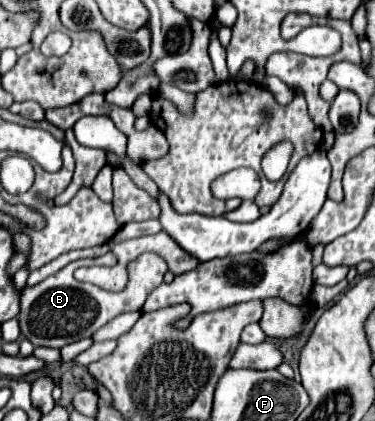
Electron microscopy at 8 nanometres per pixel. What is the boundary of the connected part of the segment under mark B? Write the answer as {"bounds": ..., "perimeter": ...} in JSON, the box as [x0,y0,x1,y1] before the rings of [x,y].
{"bounds":[19,252,167,348],"perimeter":[[[107,252],[99,258],[85,258],[85,260],[75,260],[71,264],[67,264],[63,270],[59,270],[57,274],[45,278],[43,282],[39,282],[37,286],[27,286],[21,294],[21,310],[19,310],[19,324],[21,324],[21,336],[27,338],[33,346],[51,346],[51,348],[63,348],[71,342],[83,340],[93,336],[103,324],[107,324],[109,320],[113,320],[115,316],[123,314],[123,312],[133,312],[133,310],[141,310],[145,298],[163,282],[163,274],[167,272],[167,264],[163,258],[159,258],[157,254],[141,254],[135,260],[131,260],[127,264],[127,272],[129,272],[129,280],[125,290],[121,292],[107,292],[103,288],[91,286],[91,284],[83,284],[77,282],[73,278],[73,270],[77,270],[79,266],[113,266],[117,264],[115,254]]]}

